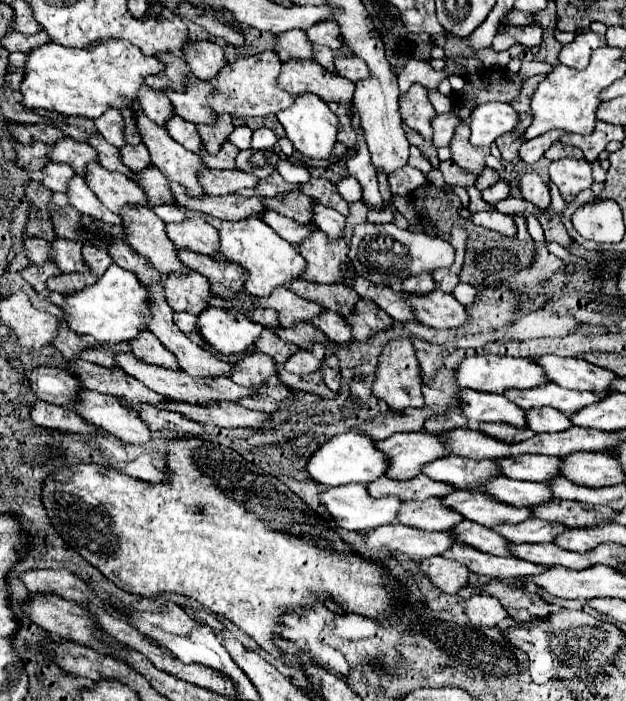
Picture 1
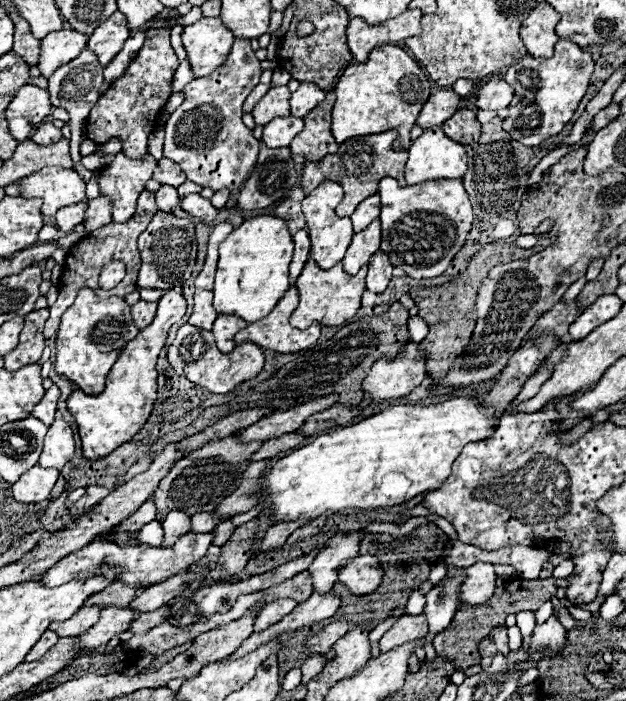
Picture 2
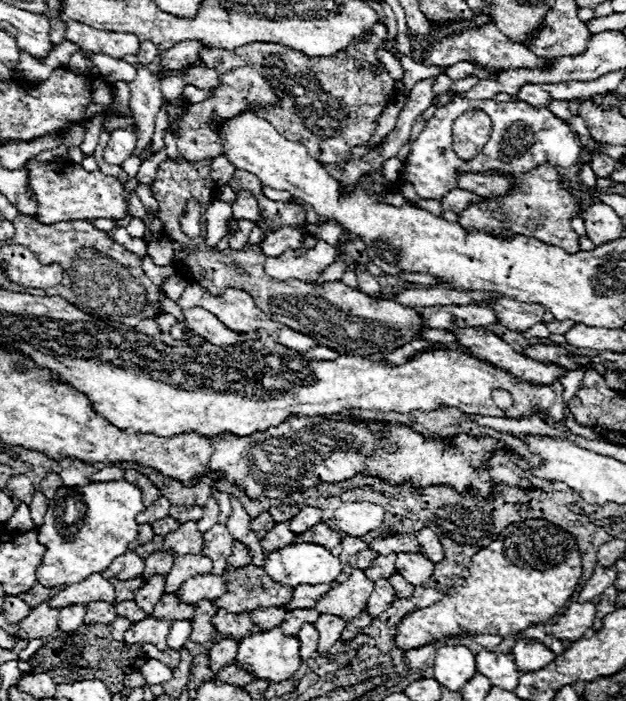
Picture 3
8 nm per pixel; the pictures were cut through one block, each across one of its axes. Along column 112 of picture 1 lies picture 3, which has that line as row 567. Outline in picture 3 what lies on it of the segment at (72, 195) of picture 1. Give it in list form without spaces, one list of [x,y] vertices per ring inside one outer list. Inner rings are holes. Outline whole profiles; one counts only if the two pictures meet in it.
[[[214,524],[208,532],[204,532],[204,554],[212,558],[214,574],[222,574],[226,568],[226,560],[232,554],[232,534],[224,524]]]

